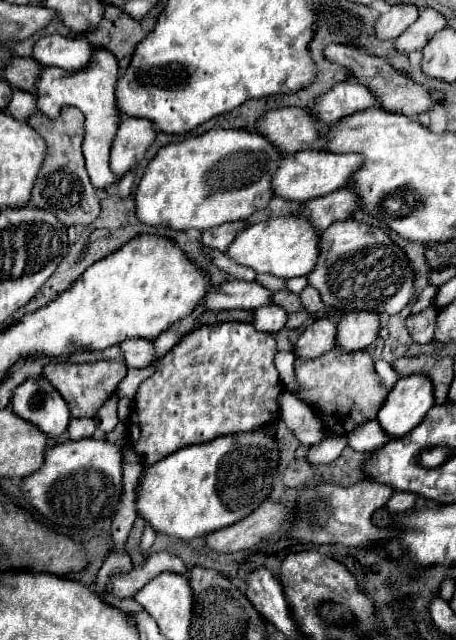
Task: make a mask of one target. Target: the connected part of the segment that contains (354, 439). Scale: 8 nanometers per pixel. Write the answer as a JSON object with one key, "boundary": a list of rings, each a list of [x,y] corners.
{"boundary":[[[368,421],[366,425],[360,425],[358,429],[354,429],[354,433],[348,435],[348,445],[356,451],[364,451],[364,453],[372,453],[378,447],[382,447],[386,441],[390,441],[390,437],[382,431],[382,427],[378,425],[378,421]]]}

